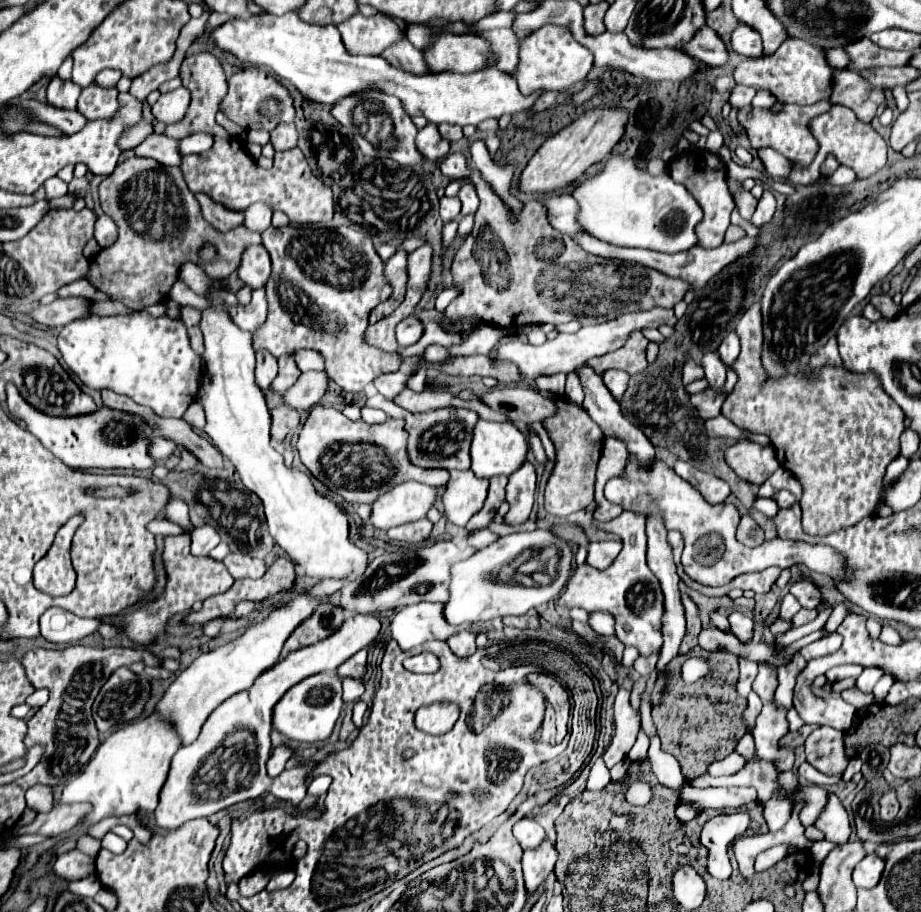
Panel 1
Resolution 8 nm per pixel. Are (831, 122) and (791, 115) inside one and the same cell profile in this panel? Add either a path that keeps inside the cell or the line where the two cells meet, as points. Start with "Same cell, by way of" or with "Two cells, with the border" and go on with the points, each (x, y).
Two cells, with the border (812, 159), (815, 159), (816, 151), (819, 151), (819, 143), (808, 127), (808, 123), (811, 123), (813, 118), (827, 113), (832, 108), (832, 105)

